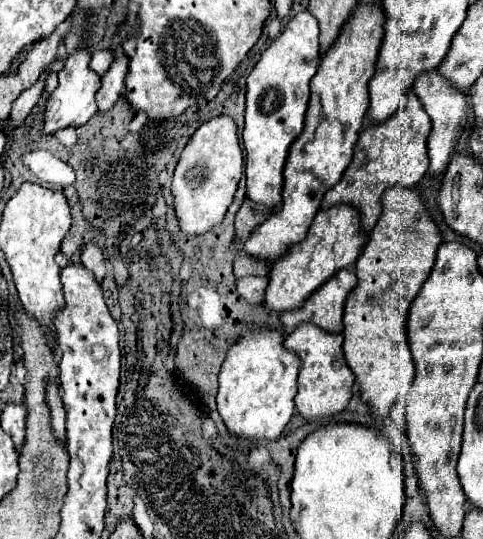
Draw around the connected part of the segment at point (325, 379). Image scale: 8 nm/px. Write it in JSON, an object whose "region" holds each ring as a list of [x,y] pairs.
{"region":[[[305,324],[305,326],[295,328],[287,336],[283,346],[289,352],[295,352],[301,360],[301,370],[299,370],[299,378],[297,378],[299,392],[295,396],[297,414],[307,422],[315,422],[315,420],[329,418],[329,416],[335,416],[341,410],[345,410],[345,406],[349,404],[349,400],[353,396],[351,390],[353,390],[355,376],[349,370],[343,350],[341,350],[343,336],[341,334],[325,334],[317,326]]]}

